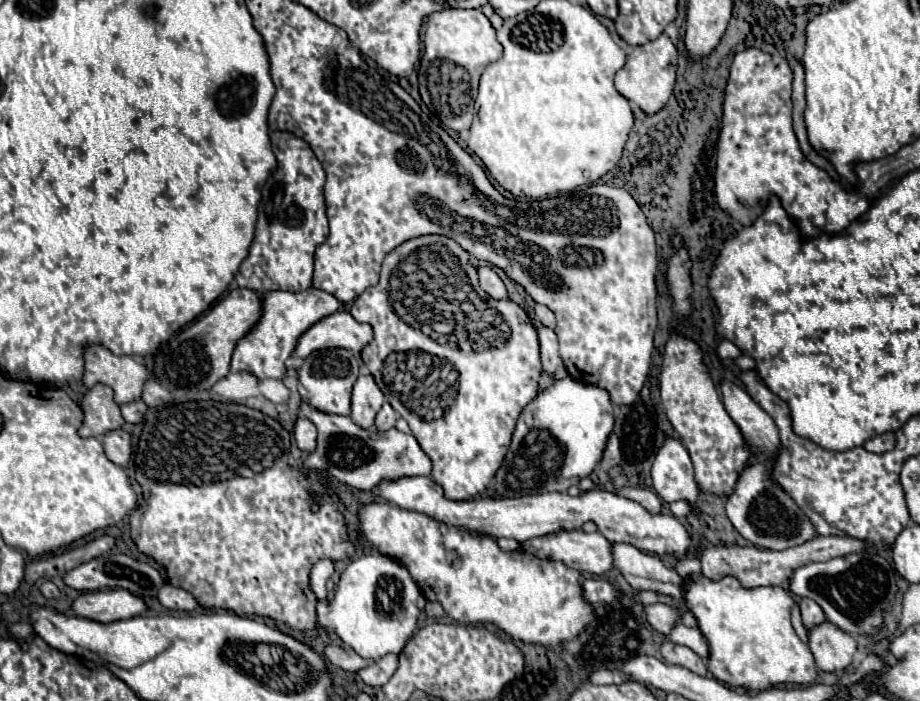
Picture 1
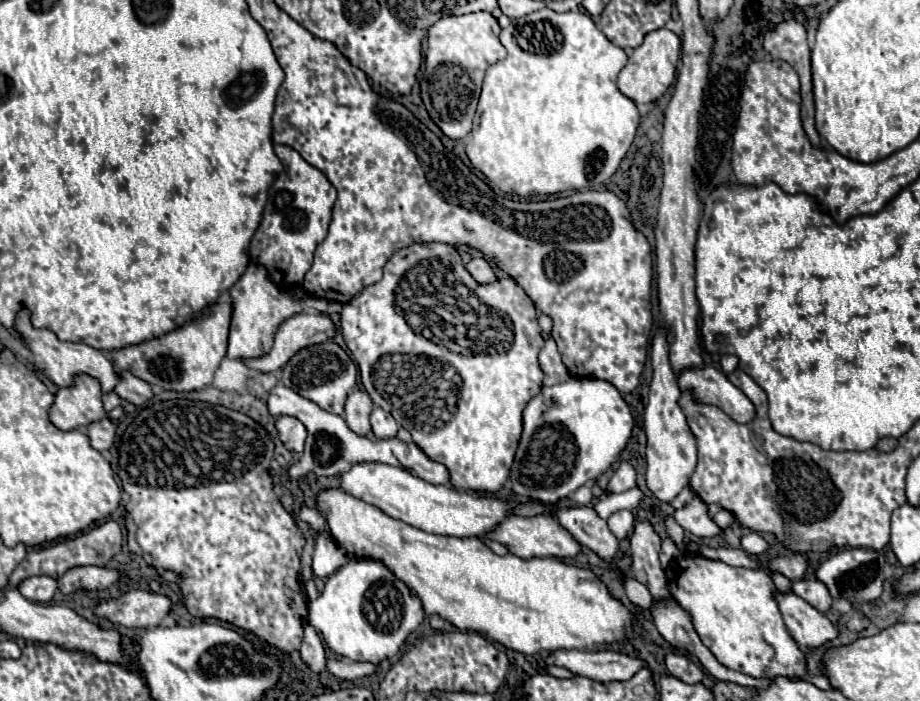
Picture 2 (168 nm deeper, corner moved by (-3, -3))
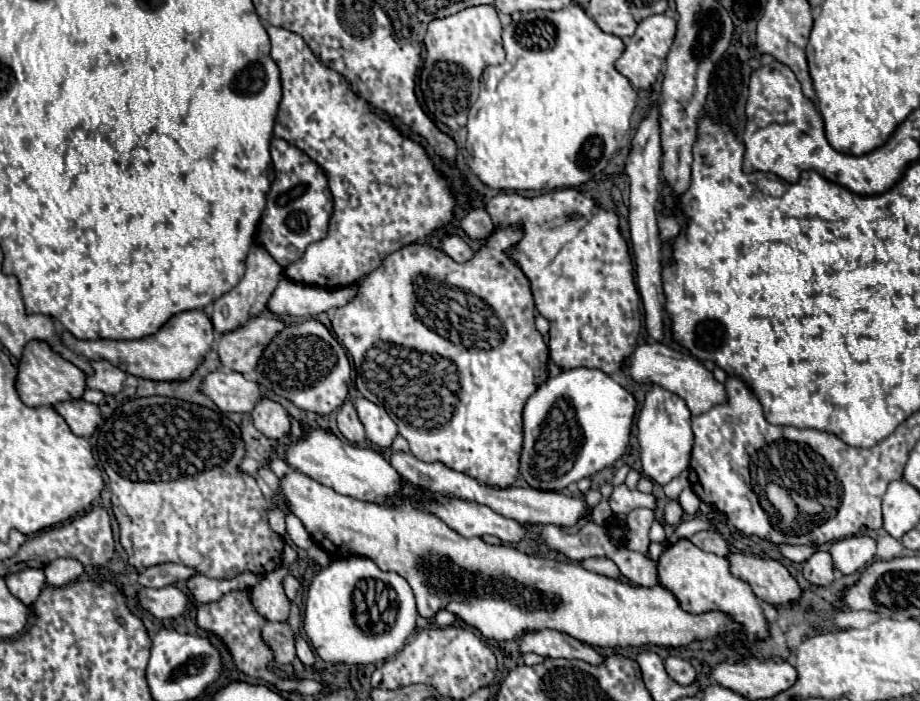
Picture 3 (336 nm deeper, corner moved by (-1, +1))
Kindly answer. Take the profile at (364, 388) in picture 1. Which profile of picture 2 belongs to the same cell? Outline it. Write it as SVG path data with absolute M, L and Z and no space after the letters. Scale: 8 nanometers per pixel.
M361 389L353 391L347 397L347 403L345 403L345 423L347 423L347 427L357 435L371 433L371 425L369 425L371 409L373 409L373 401L367 397L367 393L361 391Z

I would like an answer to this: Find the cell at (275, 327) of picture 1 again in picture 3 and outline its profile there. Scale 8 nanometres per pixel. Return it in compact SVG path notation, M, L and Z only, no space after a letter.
M253 245L247 255L247 271L243 279L231 291L221 295L213 305L211 321L213 321L215 333L217 335L229 333L229 329L237 329L237 325L245 325L245 321L259 317L263 311L267 311L269 299L281 277L283 277L283 267L277 265L277 261L273 261L273 257L261 245Z

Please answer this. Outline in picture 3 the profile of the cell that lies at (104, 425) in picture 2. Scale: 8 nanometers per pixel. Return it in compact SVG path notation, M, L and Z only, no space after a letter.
M65 401L55 405L57 413L67 421L71 431L79 437L91 437L101 423L101 411L97 405L87 401Z

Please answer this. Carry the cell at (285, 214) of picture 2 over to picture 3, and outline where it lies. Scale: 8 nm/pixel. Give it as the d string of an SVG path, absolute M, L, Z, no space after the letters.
M273 139L271 157L275 165L275 181L267 193L267 205L261 215L257 241L281 267L289 267L303 257L309 243L321 241L327 235L333 197L321 167L295 145L283 139Z

